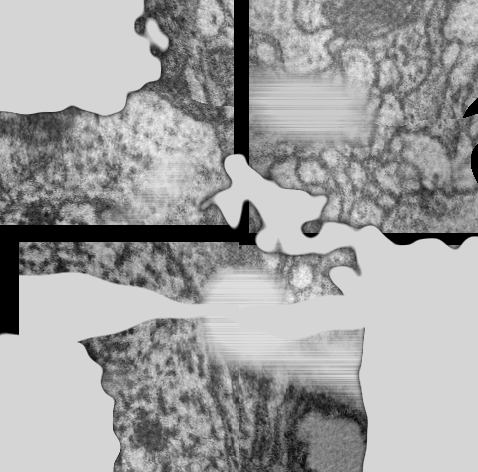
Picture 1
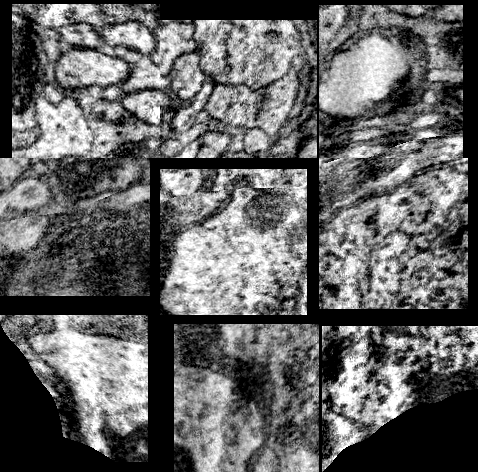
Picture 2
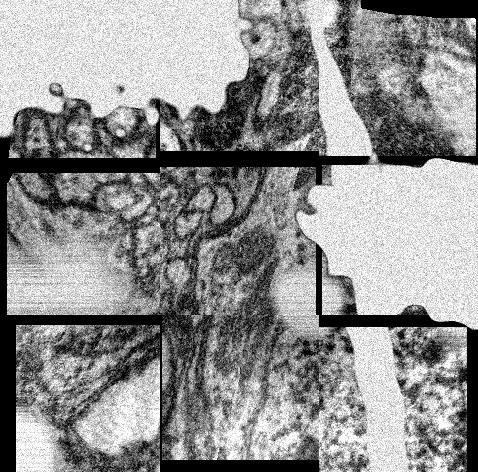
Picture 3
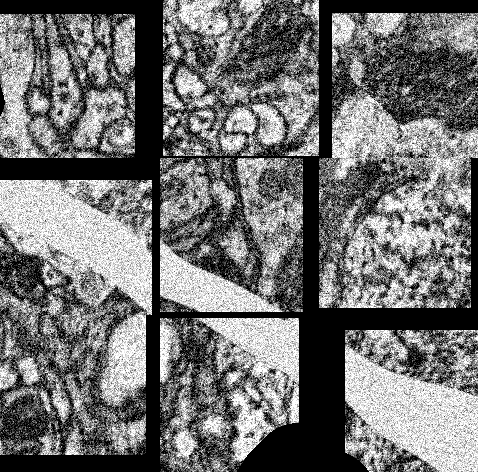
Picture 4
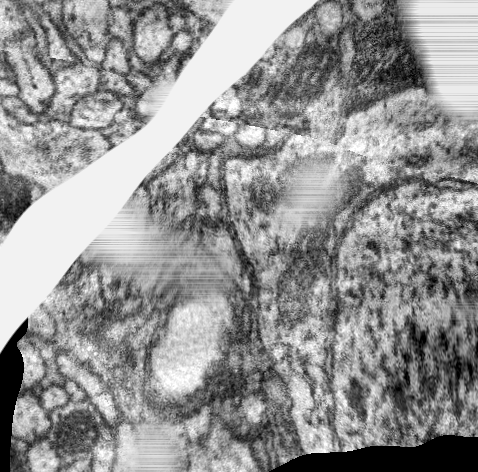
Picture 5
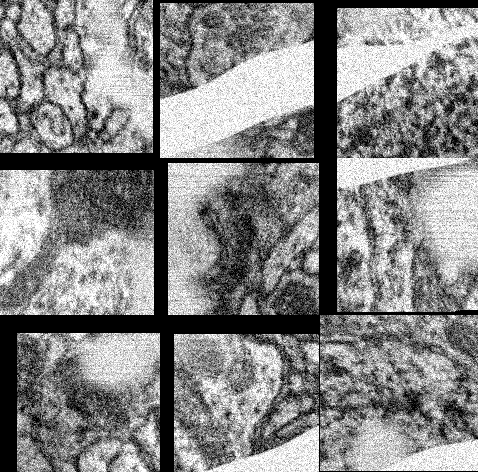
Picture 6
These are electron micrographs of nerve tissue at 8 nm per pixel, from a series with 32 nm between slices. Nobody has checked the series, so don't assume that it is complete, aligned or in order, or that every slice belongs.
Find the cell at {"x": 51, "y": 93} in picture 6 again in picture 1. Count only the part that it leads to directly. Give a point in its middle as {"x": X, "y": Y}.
{"x": 431, "y": 158}

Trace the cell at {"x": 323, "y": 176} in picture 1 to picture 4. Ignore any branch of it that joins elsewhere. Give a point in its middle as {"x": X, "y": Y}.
{"x": 242, "y": 120}

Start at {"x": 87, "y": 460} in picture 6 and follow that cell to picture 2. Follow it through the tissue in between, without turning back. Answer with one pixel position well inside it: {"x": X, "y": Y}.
{"x": 181, "y": 183}

